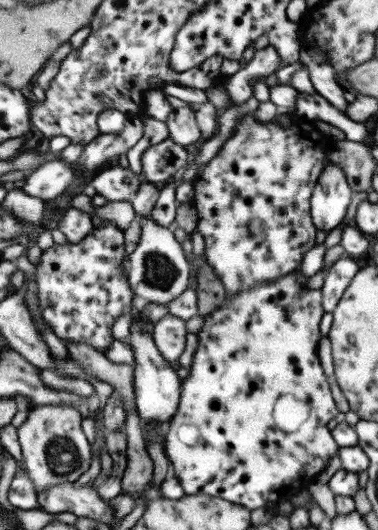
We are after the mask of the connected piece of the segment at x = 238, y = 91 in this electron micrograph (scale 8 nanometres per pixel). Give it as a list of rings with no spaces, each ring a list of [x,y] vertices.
[[[268,44],[254,53],[253,58],[242,65],[232,77],[224,80],[225,90],[230,99],[230,106],[246,103],[254,95],[254,85],[266,81],[266,77],[281,70],[278,49]]]

